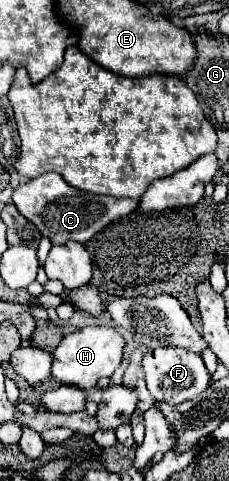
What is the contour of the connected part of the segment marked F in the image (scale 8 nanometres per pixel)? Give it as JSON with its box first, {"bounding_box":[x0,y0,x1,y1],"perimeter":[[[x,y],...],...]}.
{"bounding_box":[142,347,211,405],"perimeter":[[[159,347],[143,355],[142,366],[147,387],[155,401],[167,401],[169,405],[179,405],[187,399],[193,399],[203,389],[207,389],[211,375],[201,359],[201,355],[191,353],[189,349],[179,347]]]}

